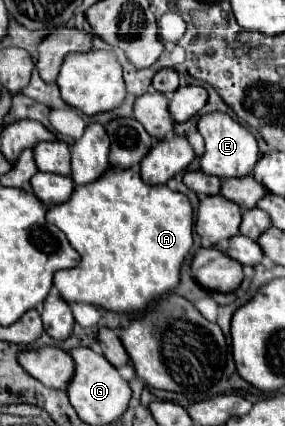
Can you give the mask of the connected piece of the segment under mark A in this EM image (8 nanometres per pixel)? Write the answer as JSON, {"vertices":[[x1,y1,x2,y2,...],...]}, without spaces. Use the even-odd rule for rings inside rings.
{"vertices":[[134,168,110,170,88,186,76,186,68,202,50,208,46,214,46,220,58,226,68,236,74,250,82,256,76,268,60,270,54,276,54,286,68,304,86,302,108,312,122,314,144,312,150,304,174,292,180,284,180,268,194,246,192,216,192,204,184,194,172,192,168,186,144,184,138,170]]}

